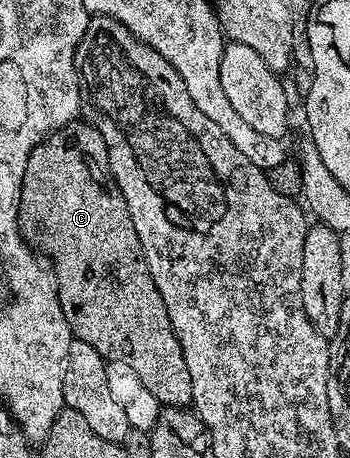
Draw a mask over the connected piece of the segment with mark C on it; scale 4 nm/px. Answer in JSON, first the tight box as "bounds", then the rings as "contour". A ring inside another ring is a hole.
{"bounds":[17,122,193,407],"contour":[[[68,122],[44,138],[31,156],[27,156],[27,168],[23,168],[21,181],[17,226],[21,229],[21,239],[51,263],[52,272],[57,277],[59,304],[63,308],[70,335],[94,346],[106,360],[121,360],[127,364],[135,376],[143,380],[151,396],[161,402],[162,407],[188,407],[193,401],[193,393],[191,372],[187,372],[183,348],[171,328],[167,304],[163,304],[163,296],[159,296],[159,288],[155,288],[155,280],[139,244],[139,232],[135,232],[135,224],[131,224],[127,200],[123,200],[117,181],[109,172],[103,136],[99,136],[90,122]]]}

